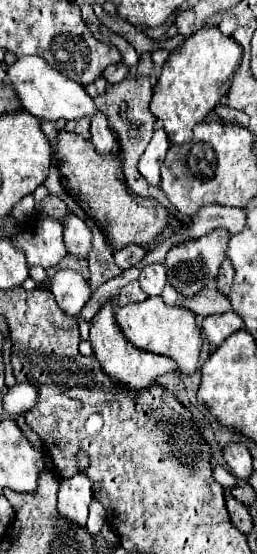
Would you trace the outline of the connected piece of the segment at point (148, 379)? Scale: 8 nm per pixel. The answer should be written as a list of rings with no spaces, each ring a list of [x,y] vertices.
[[[106,302],[100,310],[100,314],[96,314],[96,318],[92,318],[92,328],[90,328],[90,344],[94,348],[94,356],[98,358],[102,370],[116,380],[122,386],[128,386],[128,390],[132,390],[134,394],[146,390],[148,386],[152,386],[156,382],[156,376],[162,374],[170,374],[176,372],[178,366],[174,360],[166,358],[166,356],[158,356],[152,352],[144,352],[138,350],[136,346],[132,346],[120,332],[116,320],[114,320],[114,310],[112,310],[112,302]]]

